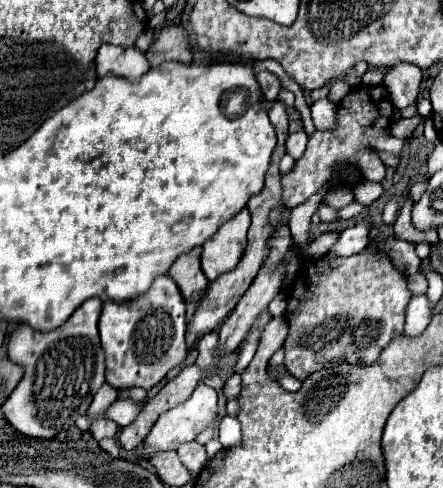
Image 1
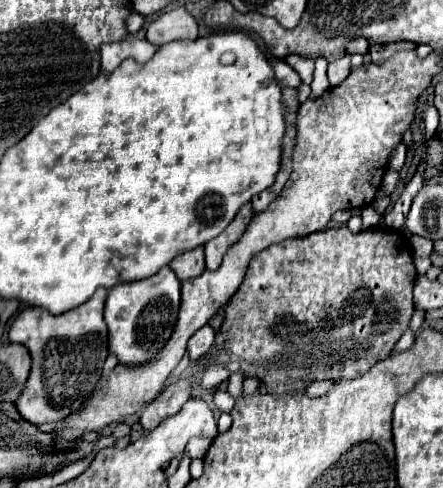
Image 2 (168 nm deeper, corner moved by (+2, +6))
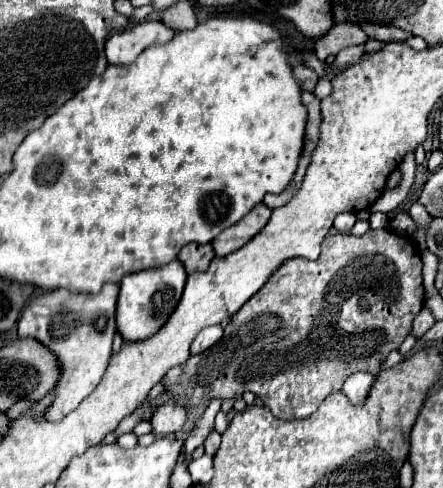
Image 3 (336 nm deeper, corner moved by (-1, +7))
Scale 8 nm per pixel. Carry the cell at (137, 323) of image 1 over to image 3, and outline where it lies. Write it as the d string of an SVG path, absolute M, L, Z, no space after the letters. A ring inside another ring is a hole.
M178 259L158 269L146 269L146 271L126 275L120 283L120 295L118 295L118 305L116 305L116 325L122 339L128 343L146 341L156 331L160 331L160 327L174 313L182 297L184 283L186 283L186 271Z

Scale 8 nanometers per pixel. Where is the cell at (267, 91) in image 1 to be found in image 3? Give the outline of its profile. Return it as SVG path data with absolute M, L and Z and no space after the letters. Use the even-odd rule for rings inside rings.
M296 65L294 67L294 77L300 83L302 91L314 91L314 87L318 83L318 75L312 69L308 69L306 65Z

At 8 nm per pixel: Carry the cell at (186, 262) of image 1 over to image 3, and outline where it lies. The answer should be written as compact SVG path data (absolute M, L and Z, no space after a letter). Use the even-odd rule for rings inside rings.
M188 243L184 249L178 253L180 263L184 265L186 273L196 273L196 271L206 271L210 261L214 259L214 249L212 245L200 245L200 243Z

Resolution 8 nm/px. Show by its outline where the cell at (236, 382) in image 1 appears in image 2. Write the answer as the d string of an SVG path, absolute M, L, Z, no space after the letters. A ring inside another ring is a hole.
M217 390L217 392L213 394L213 404L215 404L215 406L221 410L221 412L231 412L231 410L233 410L235 400L231 398L231 394L229 394L229 392Z

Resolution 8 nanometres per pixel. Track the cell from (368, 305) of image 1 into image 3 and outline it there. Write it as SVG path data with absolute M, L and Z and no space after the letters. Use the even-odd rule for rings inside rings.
M370 229L362 237L356 237L352 233L334 233L334 235L328 235L324 239L322 253L320 253L320 257L316 261L296 257L296 261L286 261L284 265L280 265L280 269L276 269L272 279L268 279L268 285L264 285L264 289L260 289L260 293L256 293L256 297L252 297L252 301L248 301L236 315L230 317L230 321L228 321L228 325L224 329L224 337L212 349L208 349L204 353L198 353L198 355L192 355L186 361L184 369L182 369L182 365L172 367L168 371L168 375L164 377L164 383L166 383L168 391L172 391L174 395L184 399L182 407L186 407L186 409L196 407L196 405L200 405L204 401L210 401L212 397L236 399L236 397L242 397L244 391L252 391L254 395L258 395L264 401L266 407L270 407L270 411L276 417L282 417L282 419L294 419L294 417L298 419L298 417L302 417L304 419L304 417L312 415L318 409L318 405L330 393L338 391L342 387L342 383L346 381L346 377L350 377L352 373L366 371L366 373L376 375L380 371L380 365L386 361L388 353L398 349L402 345L402 341L408 337L408 333L412 331L412 321L418 315L418 311L422 309L422 305L424 305L424 287L422 287L420 251L416 249L416 245L408 237L396 235L390 229Z

